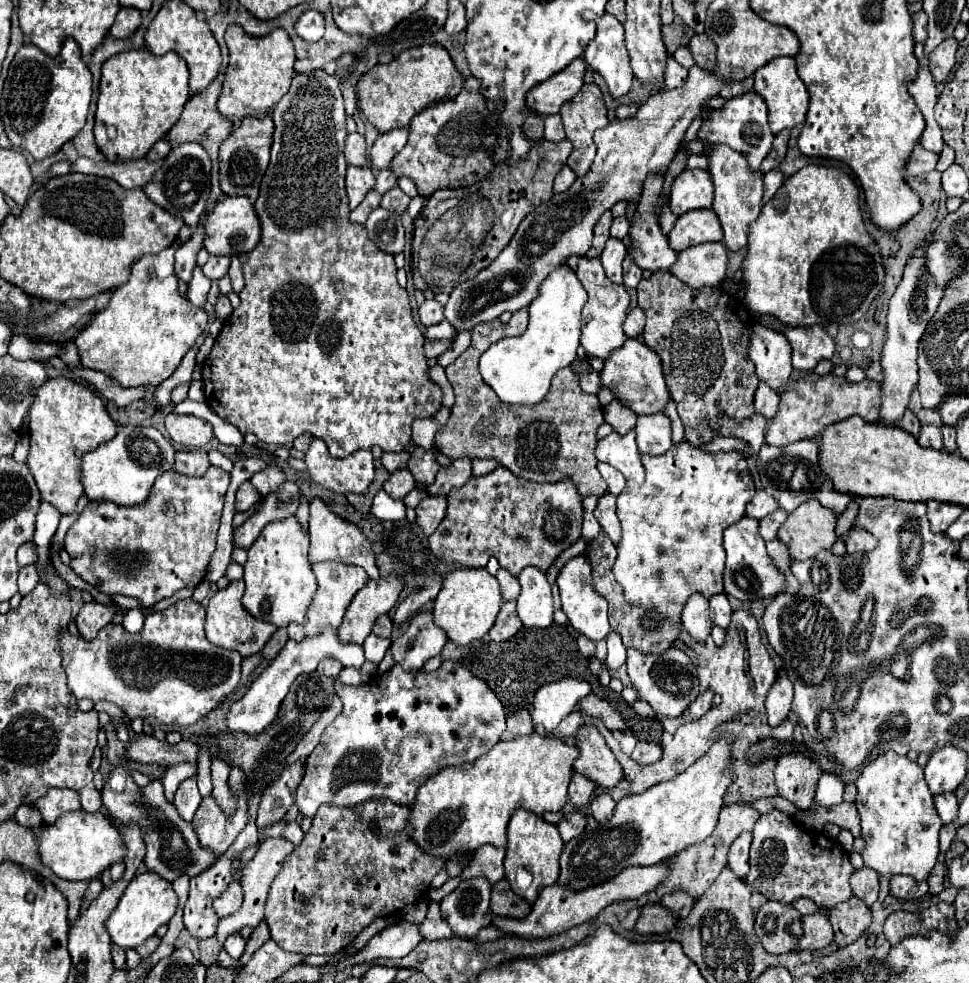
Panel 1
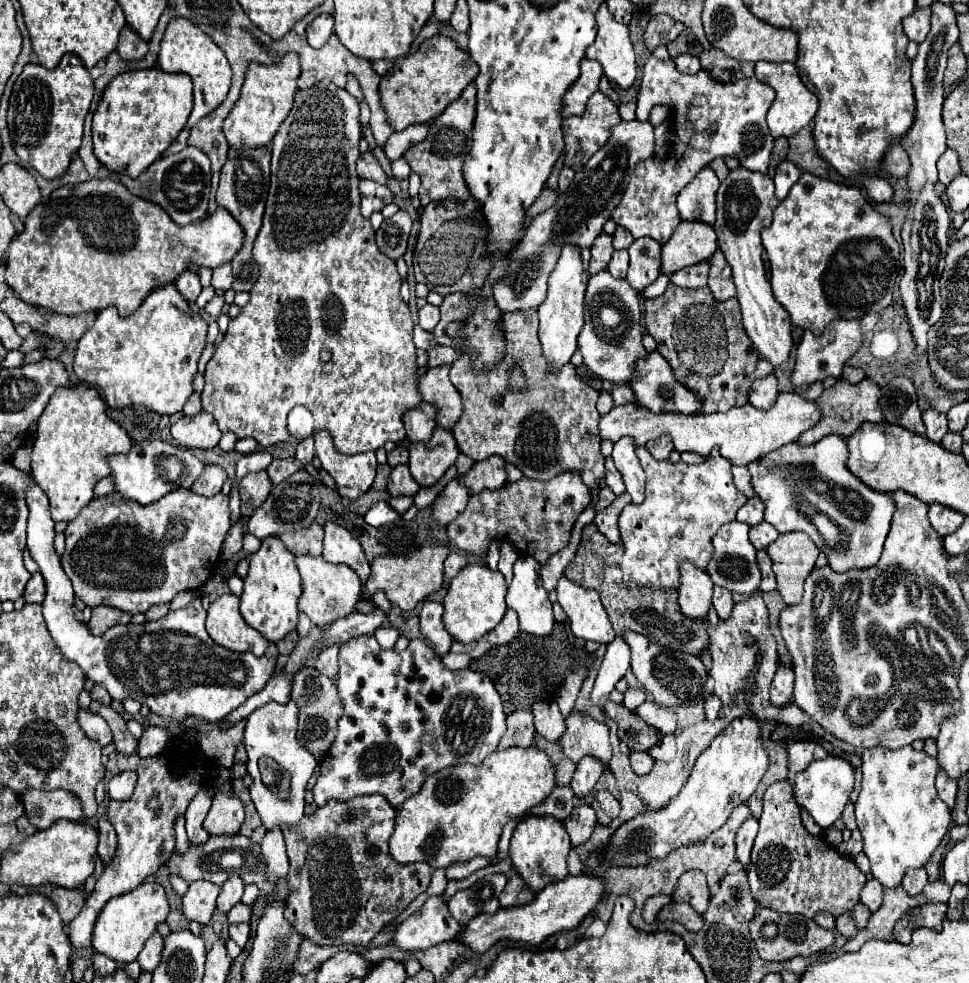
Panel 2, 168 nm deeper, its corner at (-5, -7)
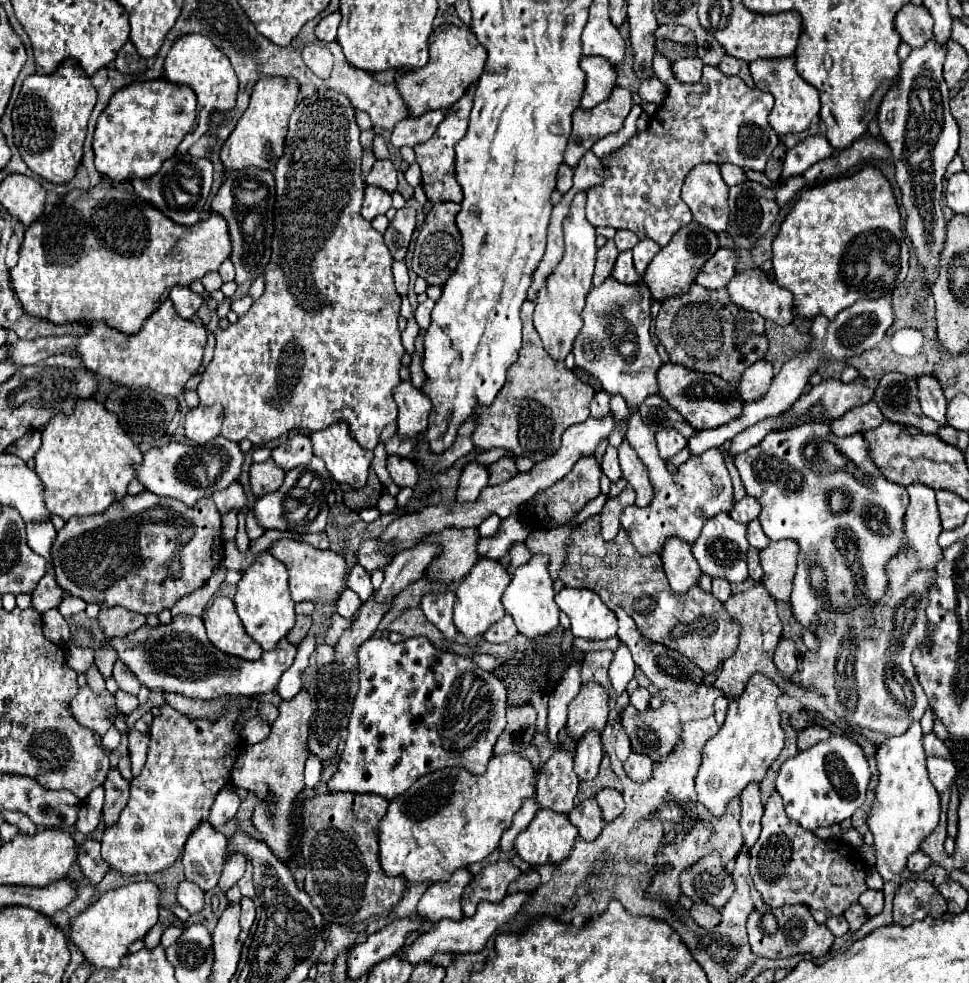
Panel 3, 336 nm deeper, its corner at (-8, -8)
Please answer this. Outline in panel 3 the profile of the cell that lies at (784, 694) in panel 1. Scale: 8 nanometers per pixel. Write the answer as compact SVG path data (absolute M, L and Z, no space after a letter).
M782 640L778 644L774 652L774 664L784 676L784 680L792 680L792 676L798 672L798 652L792 640Z

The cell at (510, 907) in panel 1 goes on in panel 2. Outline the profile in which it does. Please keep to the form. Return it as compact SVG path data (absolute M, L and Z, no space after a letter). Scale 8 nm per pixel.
M511 873L509 875L509 881L503 889L503 893L499 895L499 901L503 907L511 907L511 905L525 905L525 903L531 903L531 899L535 899L535 893L533 889L517 875L517 873Z

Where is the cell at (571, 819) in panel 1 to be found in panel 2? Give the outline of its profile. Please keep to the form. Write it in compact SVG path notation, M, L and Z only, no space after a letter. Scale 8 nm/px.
M581 805L581 807L575 807L573 813L569 815L569 819L563 821L569 837L571 837L571 845L581 845L585 843L595 825L597 825L597 815L595 815L595 809L591 805Z

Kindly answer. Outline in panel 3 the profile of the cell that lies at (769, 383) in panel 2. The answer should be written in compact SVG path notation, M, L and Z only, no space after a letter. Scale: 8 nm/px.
M760 360L756 364L752 364L740 382L740 396L744 402L754 402L758 400L758 396L764 396L764 392L768 390L768 384L772 382L772 364L768 360Z

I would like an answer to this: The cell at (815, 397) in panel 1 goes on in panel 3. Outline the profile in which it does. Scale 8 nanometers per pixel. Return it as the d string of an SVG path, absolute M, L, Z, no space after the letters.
M870 400L866 406L854 406L850 408L844 416L840 416L838 420L830 422L830 430L836 436L850 436L856 432L868 432L878 428L884 422L878 406Z

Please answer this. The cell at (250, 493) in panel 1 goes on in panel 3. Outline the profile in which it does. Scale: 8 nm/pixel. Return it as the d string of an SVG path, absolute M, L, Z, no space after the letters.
M272 458L260 464L252 464L250 468L250 492L254 498L276 492L282 486L282 480L284 480L284 472L276 468Z

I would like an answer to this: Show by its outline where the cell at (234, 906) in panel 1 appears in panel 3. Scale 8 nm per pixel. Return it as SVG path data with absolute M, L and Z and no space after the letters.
M232 854L226 864L224 864L224 870L222 870L222 876L220 876L220 890L226 894L234 884L238 884L238 880L244 876L244 870L246 870L246 860L242 854Z

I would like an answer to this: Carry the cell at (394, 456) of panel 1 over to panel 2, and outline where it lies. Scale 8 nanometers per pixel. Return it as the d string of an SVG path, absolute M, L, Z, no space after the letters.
M399 443L399 445L395 445L395 449L387 453L387 463L389 463L391 467L395 467L395 465L401 465L401 463L407 463L407 461L409 461L409 451L407 451L405 443Z

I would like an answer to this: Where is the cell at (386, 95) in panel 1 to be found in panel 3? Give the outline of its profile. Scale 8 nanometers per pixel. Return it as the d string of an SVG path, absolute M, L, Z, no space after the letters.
M444 24L430 34L430 62L416 70L398 70L394 84L410 112L410 116L422 116L430 110L450 108L464 96L472 82L478 82L486 64L486 48L476 40L470 28Z

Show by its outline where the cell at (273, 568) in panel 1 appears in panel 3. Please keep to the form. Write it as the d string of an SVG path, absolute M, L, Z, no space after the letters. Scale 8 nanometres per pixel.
M270 552L258 554L238 582L234 604L246 632L262 646L262 650L274 650L278 640L290 632L296 618L294 600L288 592L288 568L284 568L284 562L276 560Z

